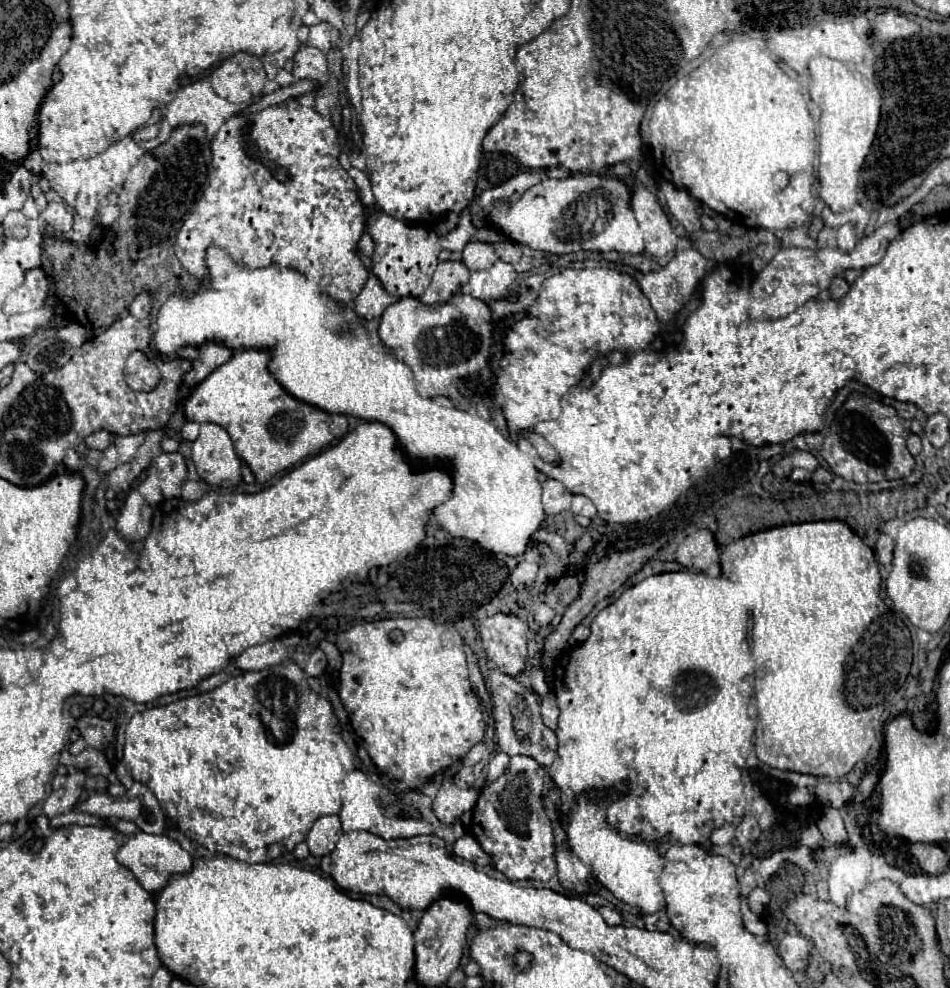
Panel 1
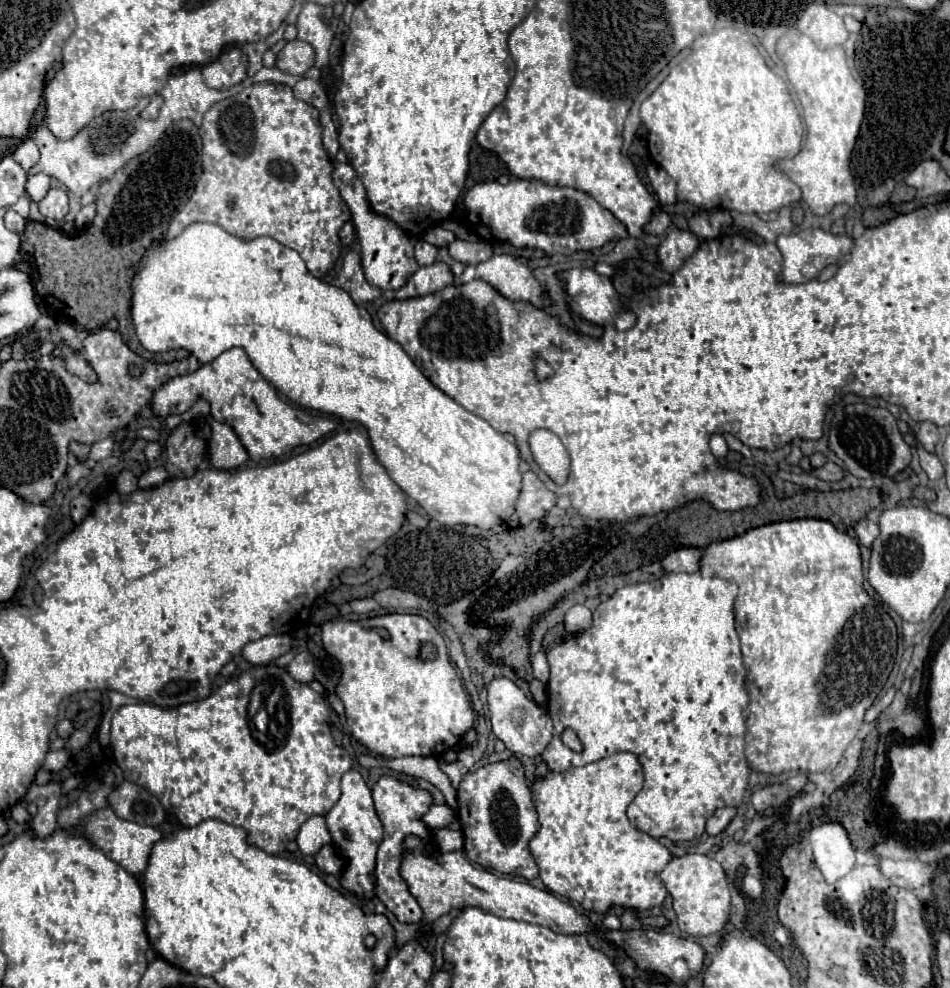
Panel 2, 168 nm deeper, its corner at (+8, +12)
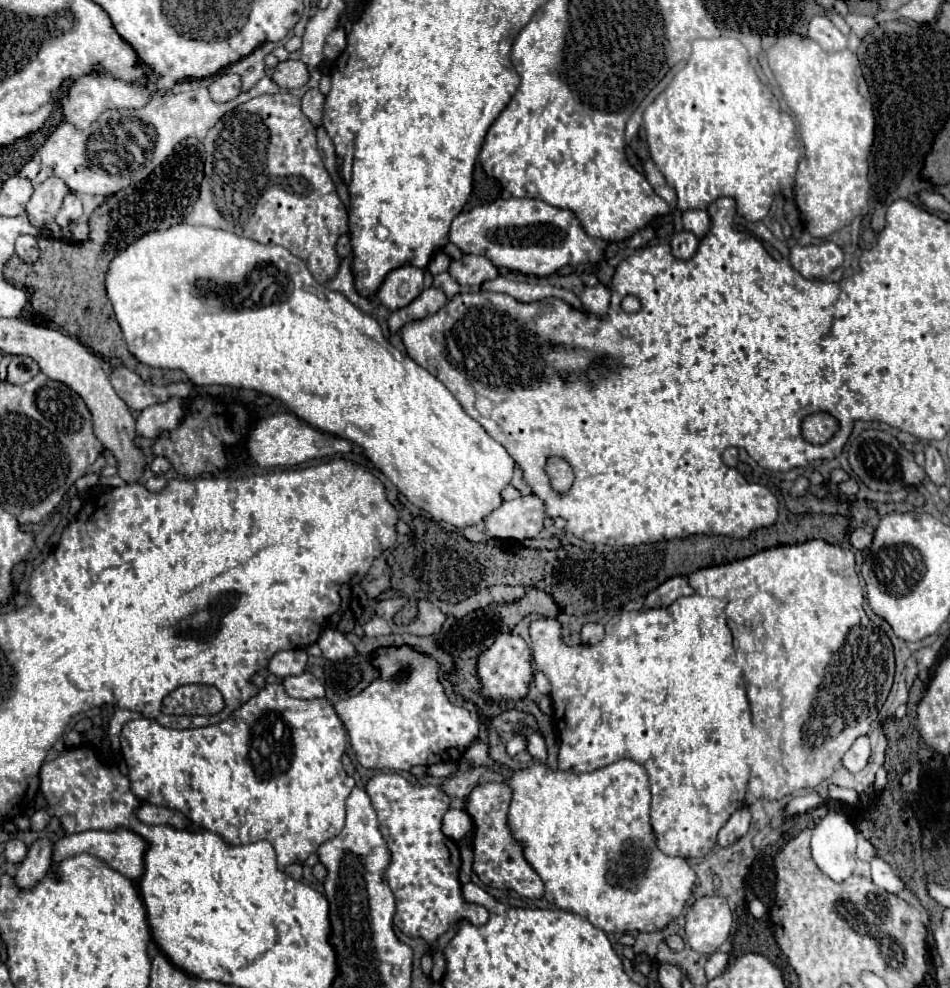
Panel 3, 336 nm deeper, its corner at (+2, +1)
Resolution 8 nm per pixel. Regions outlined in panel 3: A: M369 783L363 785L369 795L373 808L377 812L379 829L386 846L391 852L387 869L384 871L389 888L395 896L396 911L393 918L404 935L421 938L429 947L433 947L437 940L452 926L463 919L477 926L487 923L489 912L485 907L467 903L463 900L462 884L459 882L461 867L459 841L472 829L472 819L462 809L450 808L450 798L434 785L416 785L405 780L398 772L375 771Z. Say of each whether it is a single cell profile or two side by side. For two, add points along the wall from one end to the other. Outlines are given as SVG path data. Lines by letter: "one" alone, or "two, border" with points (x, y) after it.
A: two, border (450, 808), (441, 819), (440, 829), (457, 842)

